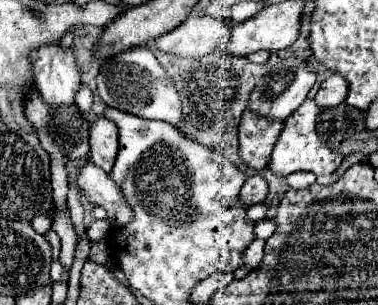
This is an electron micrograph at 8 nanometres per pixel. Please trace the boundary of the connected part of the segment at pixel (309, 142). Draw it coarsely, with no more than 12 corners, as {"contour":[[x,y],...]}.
{"contour":[[322,108],[286,118],[270,160],[276,176],[332,174],[344,154],[316,134]]}

